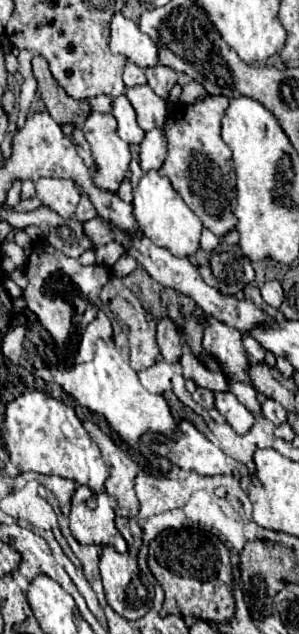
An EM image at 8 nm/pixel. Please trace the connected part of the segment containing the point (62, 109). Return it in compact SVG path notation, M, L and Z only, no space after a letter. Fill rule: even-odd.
M36 55L32 59L32 71L34 77L38 81L38 91L42 95L42 101L48 109L48 113L52 115L52 119L58 125L64 123L78 123L80 117L86 119L86 115L90 115L90 105L88 101L74 101L72 97L68 97L64 93L64 89L52 79L50 71L48 71L48 63L44 57Z

